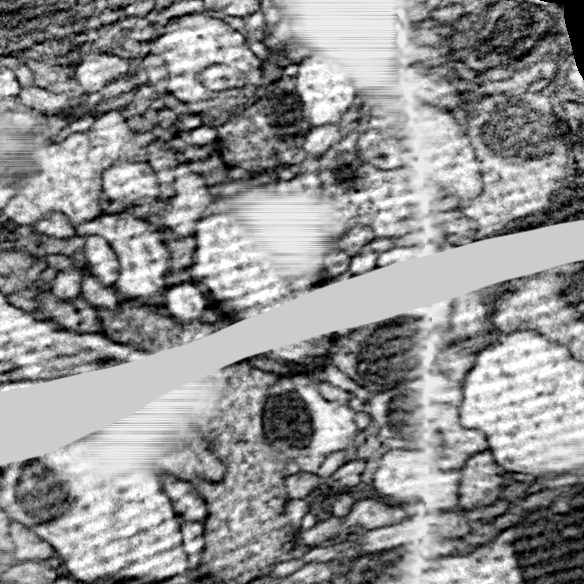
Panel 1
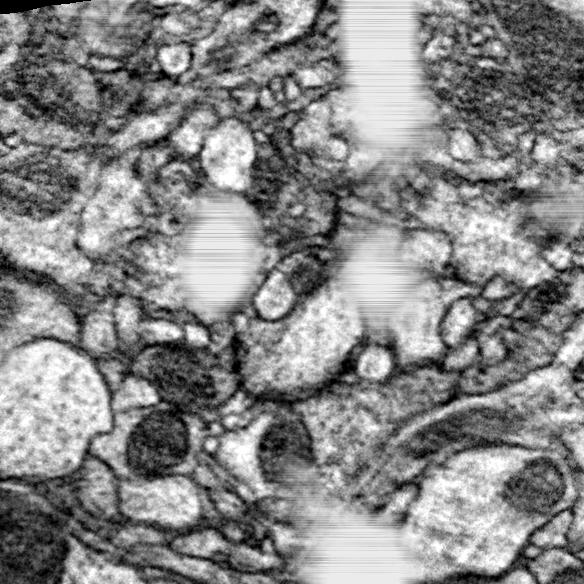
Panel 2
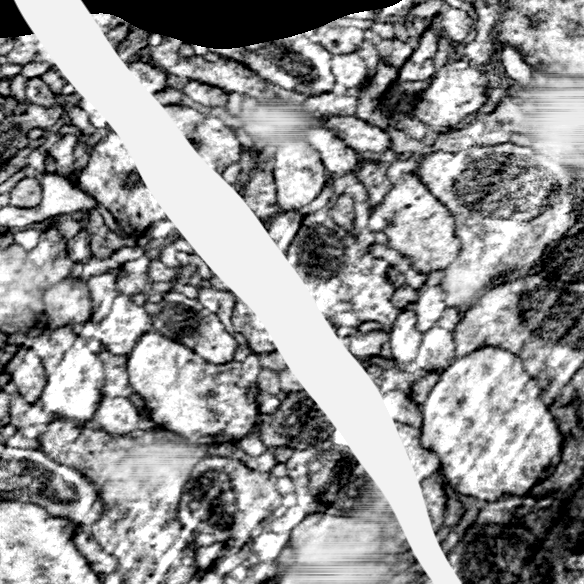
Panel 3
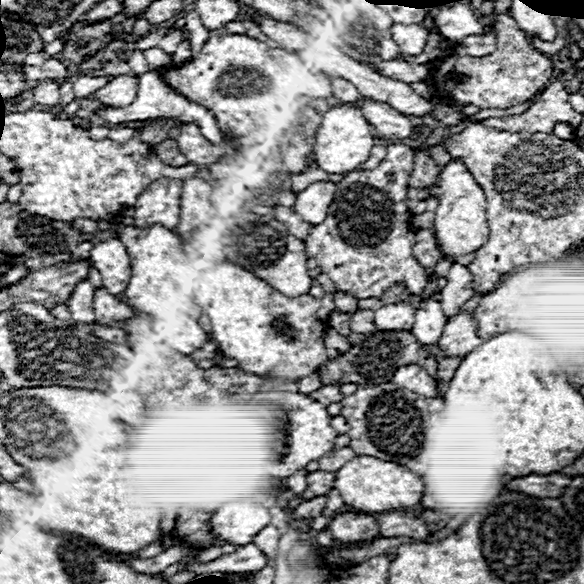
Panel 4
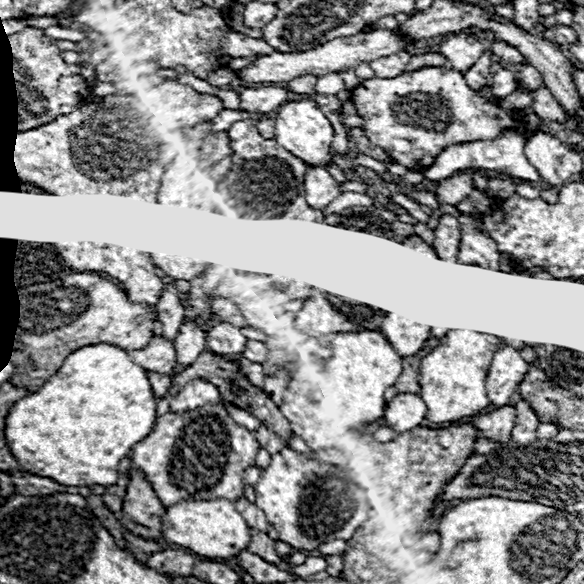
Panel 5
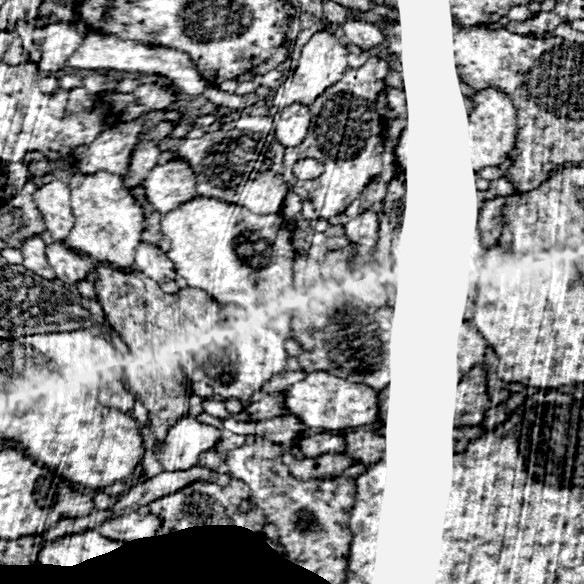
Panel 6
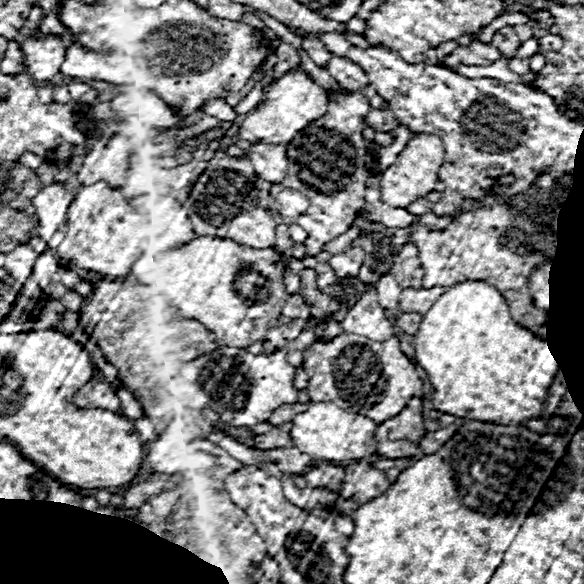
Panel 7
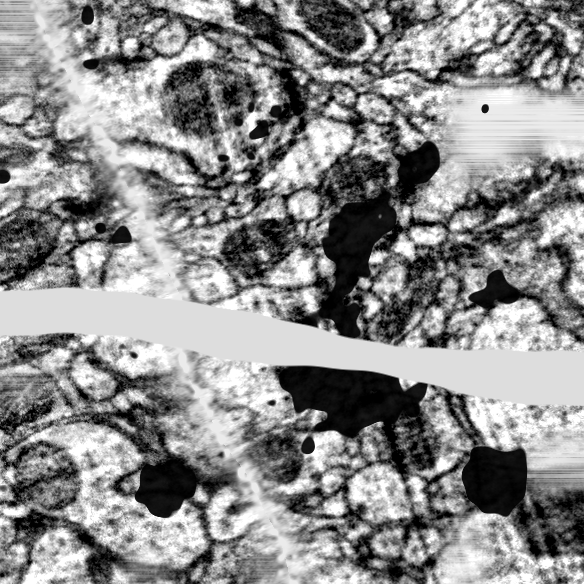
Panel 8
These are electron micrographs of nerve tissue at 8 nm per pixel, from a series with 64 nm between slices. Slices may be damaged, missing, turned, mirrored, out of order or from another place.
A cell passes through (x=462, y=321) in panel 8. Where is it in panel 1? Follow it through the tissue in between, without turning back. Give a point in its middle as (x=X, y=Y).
(x=469, y=314)

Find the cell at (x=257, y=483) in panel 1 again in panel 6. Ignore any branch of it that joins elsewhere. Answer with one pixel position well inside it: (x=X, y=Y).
(x=160, y=336)

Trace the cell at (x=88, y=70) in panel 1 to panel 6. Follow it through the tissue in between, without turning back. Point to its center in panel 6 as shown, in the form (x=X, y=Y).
(x=47, y=47)

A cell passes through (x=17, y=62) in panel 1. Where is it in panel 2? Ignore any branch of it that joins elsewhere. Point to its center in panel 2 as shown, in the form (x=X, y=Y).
(x=526, y=144)

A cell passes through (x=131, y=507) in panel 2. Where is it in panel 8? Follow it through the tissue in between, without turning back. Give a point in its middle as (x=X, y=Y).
(x=379, y=494)

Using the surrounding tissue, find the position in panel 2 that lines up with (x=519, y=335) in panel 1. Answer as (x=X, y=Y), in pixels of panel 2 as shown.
(x=52, y=341)

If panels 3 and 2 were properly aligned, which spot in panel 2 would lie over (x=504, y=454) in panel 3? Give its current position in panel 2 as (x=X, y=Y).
(x=21, y=439)

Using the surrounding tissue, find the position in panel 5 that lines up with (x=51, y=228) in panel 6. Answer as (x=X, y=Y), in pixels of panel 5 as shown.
(x=509, y=398)

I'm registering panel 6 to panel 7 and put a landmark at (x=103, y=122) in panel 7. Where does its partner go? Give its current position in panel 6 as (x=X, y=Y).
(x=113, y=117)

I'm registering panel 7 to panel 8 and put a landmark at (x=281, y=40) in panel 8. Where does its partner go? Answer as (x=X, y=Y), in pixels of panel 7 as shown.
(x=262, y=0)

